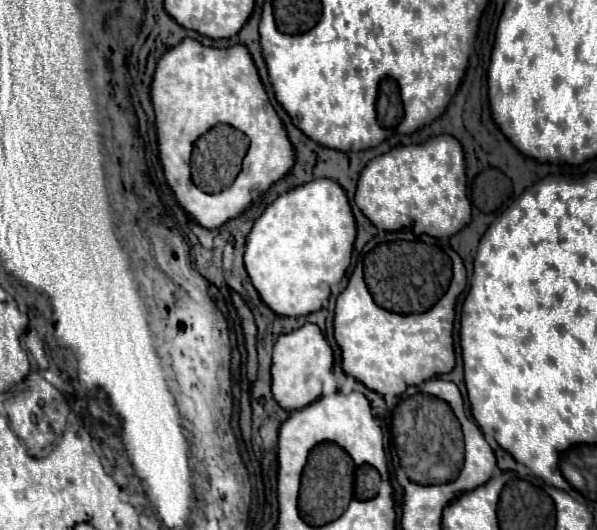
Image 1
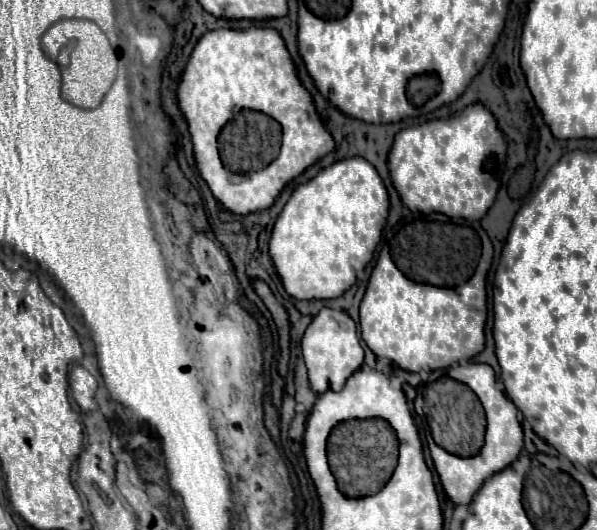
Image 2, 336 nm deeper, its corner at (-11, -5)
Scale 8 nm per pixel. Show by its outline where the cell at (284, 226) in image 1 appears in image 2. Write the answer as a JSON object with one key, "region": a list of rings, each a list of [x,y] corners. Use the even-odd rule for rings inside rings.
{"region":[[[361,157],[337,161],[331,167],[319,171],[319,175],[311,181],[299,185],[279,213],[269,239],[269,255],[285,291],[301,301],[337,299],[343,295],[355,283],[357,273],[363,271],[365,265],[373,259],[375,247],[381,241],[381,229],[385,225],[387,211],[387,189],[375,167]]]}

